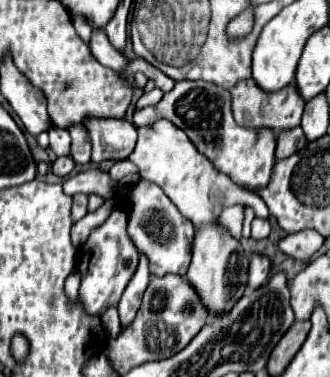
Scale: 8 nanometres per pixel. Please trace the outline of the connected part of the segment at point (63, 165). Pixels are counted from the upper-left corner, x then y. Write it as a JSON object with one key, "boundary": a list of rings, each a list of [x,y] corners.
{"boundary":[[[57,157],[53,163],[51,163],[51,173],[57,175],[57,177],[65,177],[73,171],[75,163],[71,157]]]}

